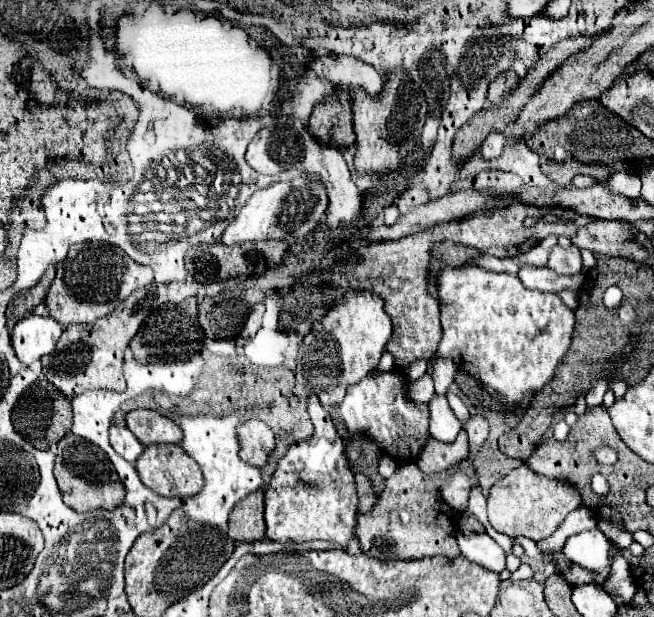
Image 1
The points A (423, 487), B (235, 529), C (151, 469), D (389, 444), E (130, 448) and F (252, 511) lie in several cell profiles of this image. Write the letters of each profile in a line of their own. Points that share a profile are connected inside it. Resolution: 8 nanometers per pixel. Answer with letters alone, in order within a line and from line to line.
A
B F
C
D
E

